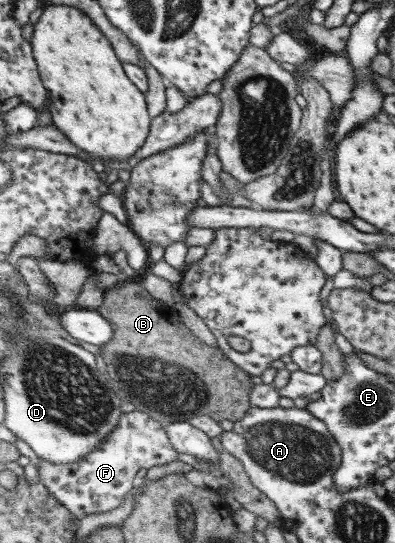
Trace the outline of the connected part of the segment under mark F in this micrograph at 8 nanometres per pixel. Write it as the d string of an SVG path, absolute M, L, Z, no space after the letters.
M134 410L123 413L120 425L111 433L110 438L91 451L86 458L77 463L49 463L39 458L37 469L41 483L68 509L82 520L91 514L101 514L118 509L125 495L138 482L139 469L151 469L157 465L167 465L179 457L179 450L169 438L166 425L151 418L149 414Z

